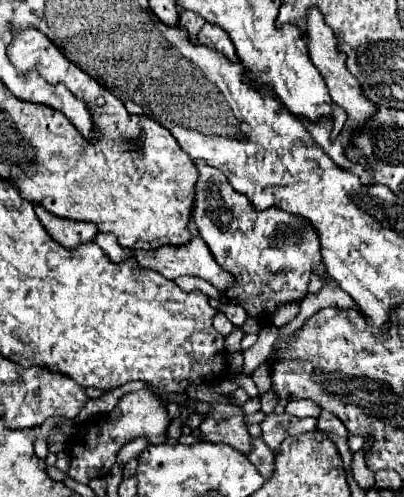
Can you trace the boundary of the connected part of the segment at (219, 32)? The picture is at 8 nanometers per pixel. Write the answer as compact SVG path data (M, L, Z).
M204 24L200 32L198 32L198 44L204 44L208 48L214 48L218 52L222 52L228 60L238 60L234 44L228 40L228 34L222 28L216 28L212 24Z

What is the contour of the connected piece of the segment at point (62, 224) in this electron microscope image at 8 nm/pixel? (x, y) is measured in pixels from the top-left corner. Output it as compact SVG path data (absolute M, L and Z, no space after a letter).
M34 205L36 216L40 218L42 226L46 228L46 232L62 246L66 248L76 248L78 244L90 242L96 238L98 228L96 224L90 222L76 222L76 220L66 220L66 218L58 218L50 212L46 212L40 205Z

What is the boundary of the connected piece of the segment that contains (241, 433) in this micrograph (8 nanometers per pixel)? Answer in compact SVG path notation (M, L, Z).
M242 414L226 418L226 420L216 420L216 422L214 422L214 418L206 418L206 422L202 422L200 428L202 428L202 438L206 442L228 444L242 454L252 452L250 434L246 430Z

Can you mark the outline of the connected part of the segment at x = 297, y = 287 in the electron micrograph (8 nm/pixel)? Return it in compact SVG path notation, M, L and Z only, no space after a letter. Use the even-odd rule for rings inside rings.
M196 162L196 168L200 178L196 184L194 222L212 256L216 256L216 262L226 272L232 272L236 280L232 292L226 292L228 298L240 304L250 318L260 322L270 318L282 304L302 302L308 294L312 266L322 260L314 226L280 208L256 212L244 194L232 190L224 172L204 162Z

